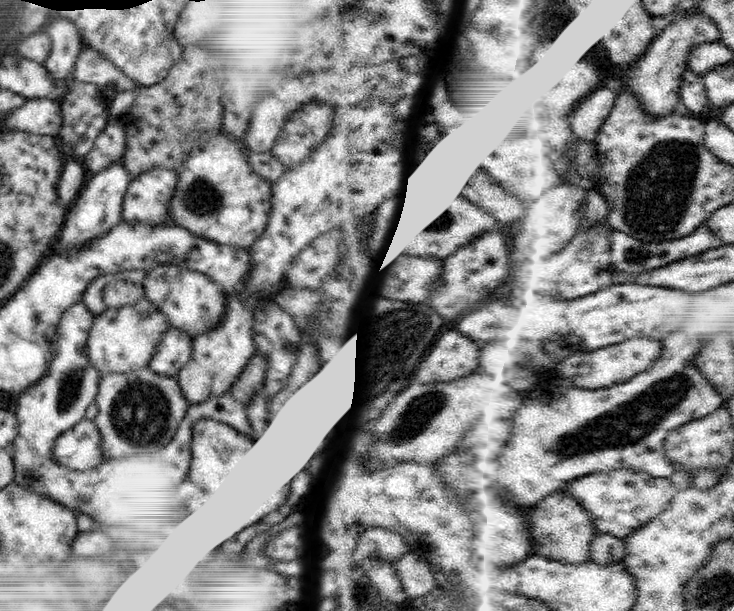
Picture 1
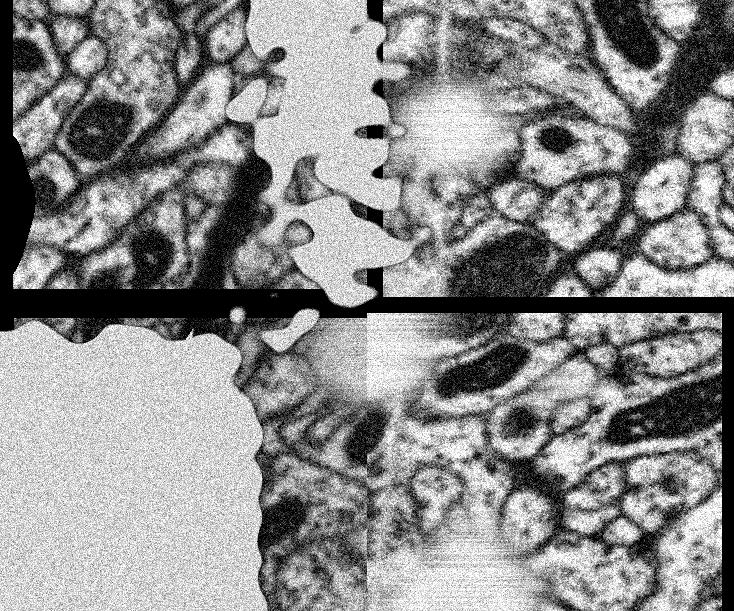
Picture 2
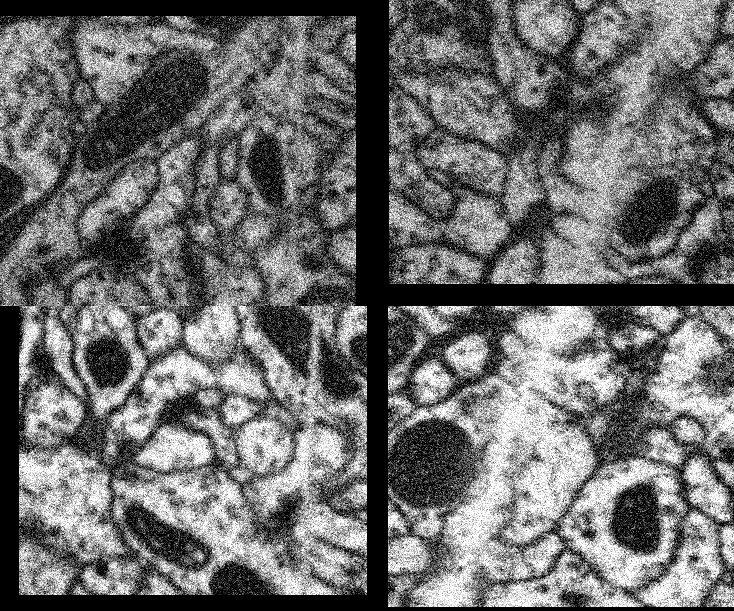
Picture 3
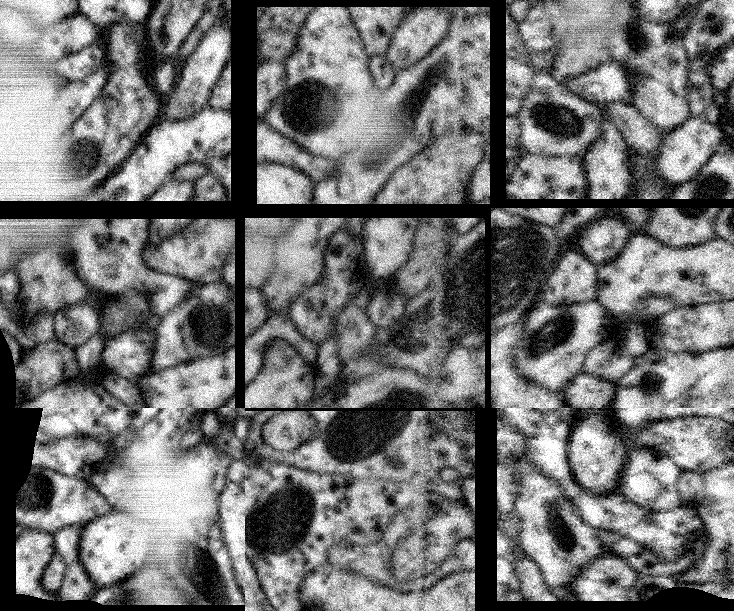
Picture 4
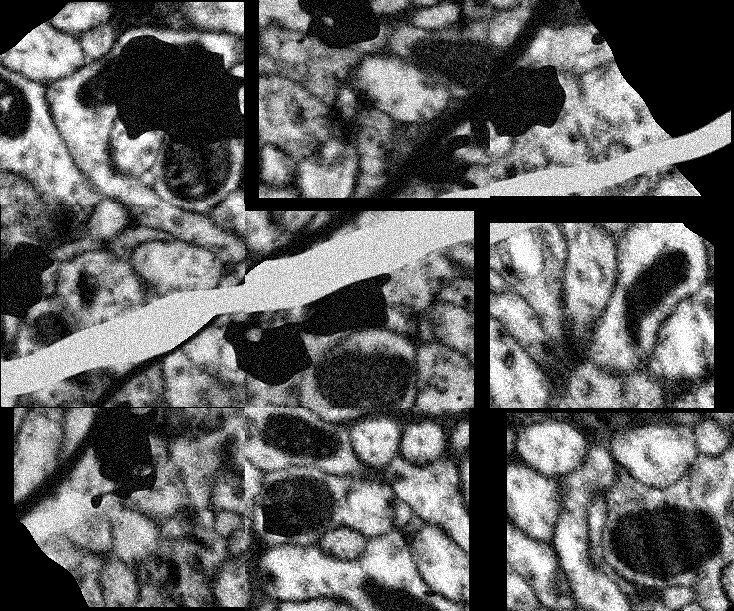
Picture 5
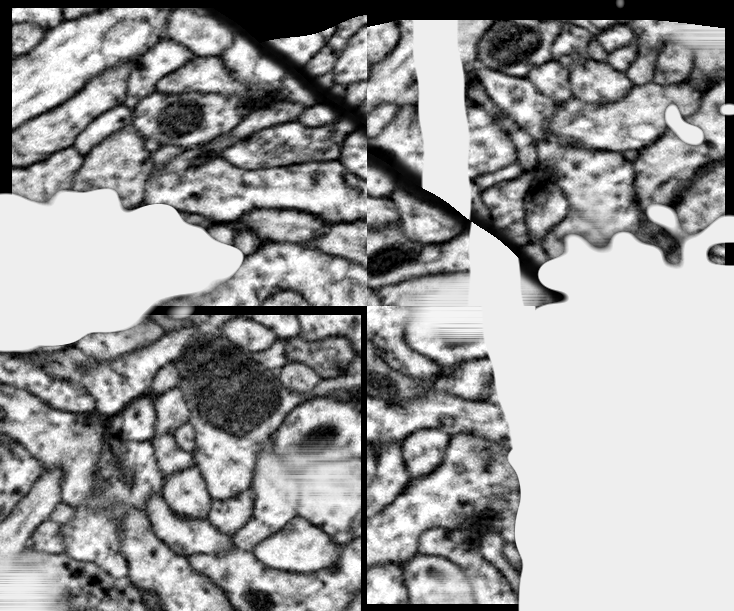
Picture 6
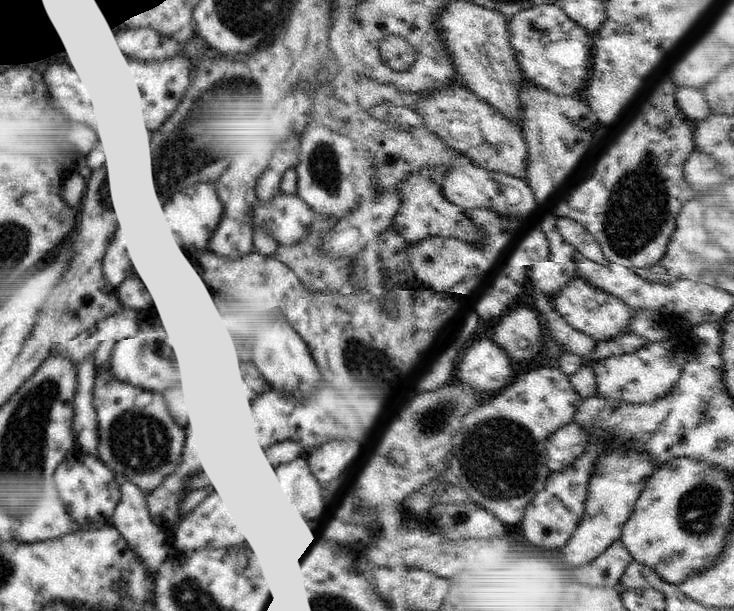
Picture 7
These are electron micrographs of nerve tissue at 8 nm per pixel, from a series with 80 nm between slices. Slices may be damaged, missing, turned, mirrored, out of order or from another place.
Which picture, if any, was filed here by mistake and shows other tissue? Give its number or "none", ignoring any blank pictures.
6

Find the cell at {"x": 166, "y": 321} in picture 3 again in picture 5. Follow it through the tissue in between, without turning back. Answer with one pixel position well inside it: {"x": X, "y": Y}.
{"x": 276, "y": 168}

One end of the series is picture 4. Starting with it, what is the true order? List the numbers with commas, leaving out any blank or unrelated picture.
4, 1, 2, 5, 7, 3

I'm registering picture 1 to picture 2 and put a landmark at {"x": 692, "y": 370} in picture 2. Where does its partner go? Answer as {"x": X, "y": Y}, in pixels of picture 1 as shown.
{"x": 630, "y": 378}

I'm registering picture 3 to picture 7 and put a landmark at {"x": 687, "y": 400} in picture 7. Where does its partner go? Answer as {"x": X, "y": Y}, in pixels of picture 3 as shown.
{"x": 624, "y": 404}

